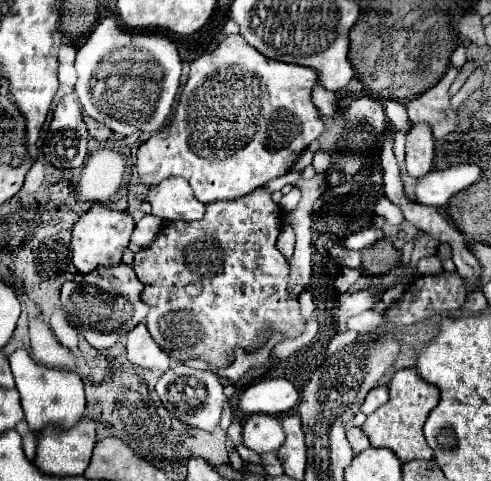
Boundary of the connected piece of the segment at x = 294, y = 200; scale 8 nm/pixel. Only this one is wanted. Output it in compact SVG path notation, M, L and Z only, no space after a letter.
M292 188L292 192L290 192L290 194L282 196L282 200L280 200L280 208L282 208L284 212L290 212L290 210L292 210L292 208L298 204L300 196L302 196L300 188Z

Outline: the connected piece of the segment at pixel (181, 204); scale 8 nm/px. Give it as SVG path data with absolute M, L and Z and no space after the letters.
M168 178L150 188L148 202L152 204L152 214L162 220L192 222L204 216L204 204L196 200L184 178Z

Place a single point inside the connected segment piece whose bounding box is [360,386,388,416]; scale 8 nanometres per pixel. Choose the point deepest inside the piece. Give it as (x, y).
(378, 396)

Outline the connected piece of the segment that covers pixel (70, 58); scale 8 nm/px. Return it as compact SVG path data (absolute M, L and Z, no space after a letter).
M72 44L60 46L60 54L58 54L60 64L74 64L74 56L76 56L76 48Z

